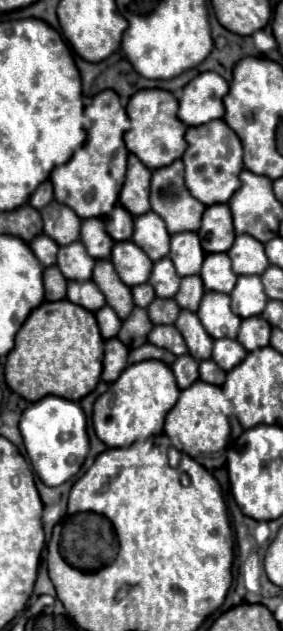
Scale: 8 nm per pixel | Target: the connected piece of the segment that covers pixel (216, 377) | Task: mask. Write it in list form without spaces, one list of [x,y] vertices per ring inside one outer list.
[[[204,360],[200,362],[200,378],[208,384],[216,384],[216,386],[222,386],[224,380],[226,380],[226,372],[212,360]]]

